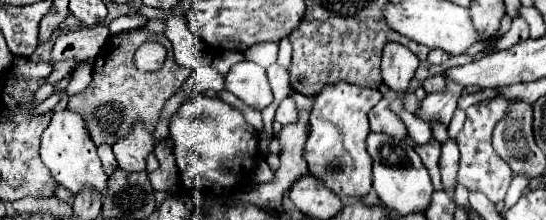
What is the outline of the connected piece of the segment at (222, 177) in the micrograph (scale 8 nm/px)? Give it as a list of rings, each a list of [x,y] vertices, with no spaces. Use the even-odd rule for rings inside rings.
[[[197,94],[193,96],[191,100],[187,100],[179,106],[179,110],[169,118],[169,138],[173,140],[173,156],[175,156],[175,160],[177,160],[177,164],[179,164],[179,177],[181,178],[181,184],[186,190],[199,189],[203,190],[204,188],[231,188],[231,186],[235,186],[237,184],[237,180],[245,174],[245,172],[251,172],[253,170],[253,166],[255,166],[255,154],[257,154],[257,142],[259,142],[259,136],[257,136],[257,130],[251,126],[251,124],[247,124],[245,120],[243,120],[243,114],[241,114],[241,110],[237,110],[237,108],[233,108],[233,106],[229,106],[229,104],[225,104],[223,100],[219,100],[219,98],[209,98],[209,96],[202,96],[201,94]]]

